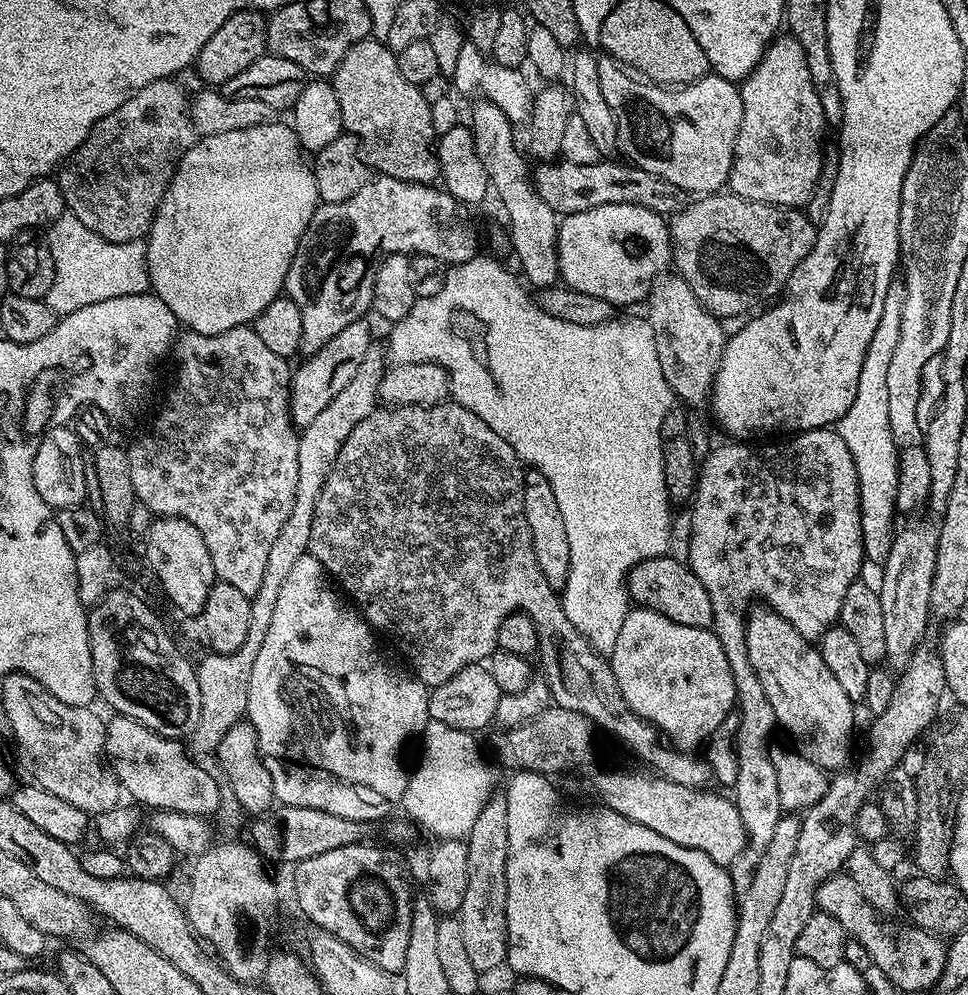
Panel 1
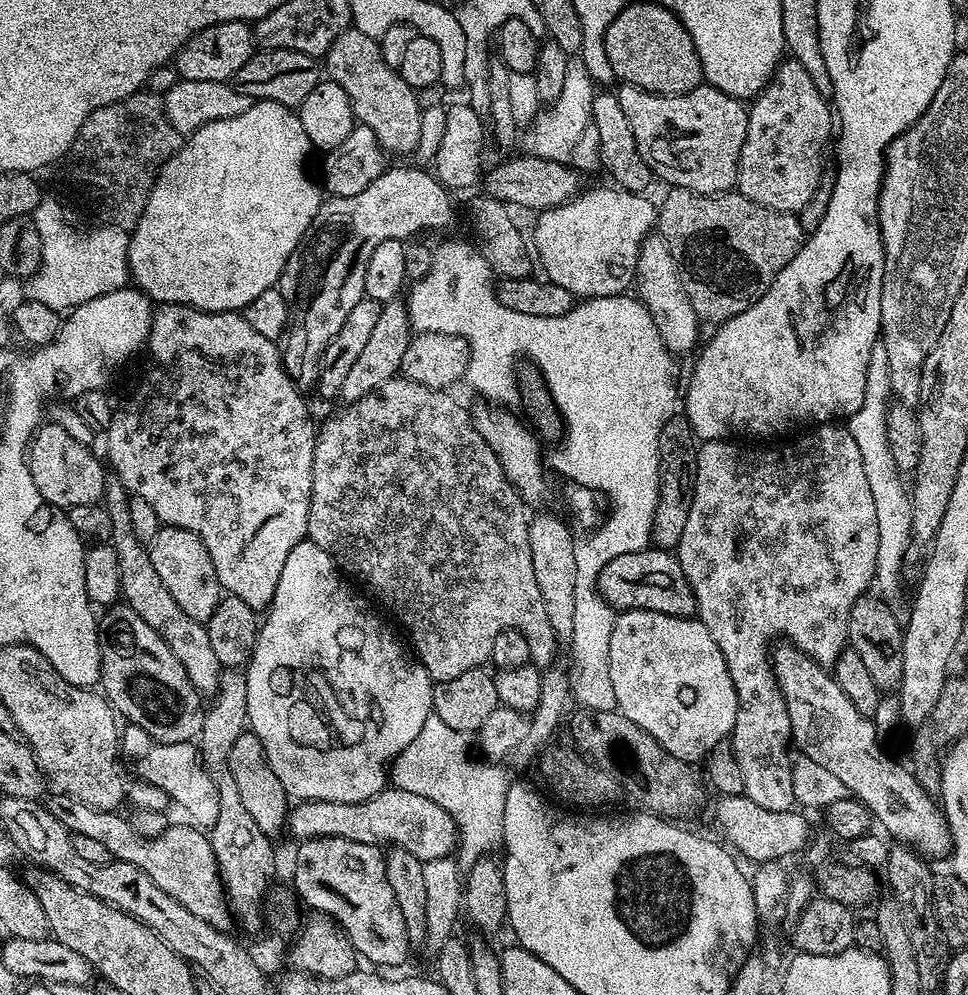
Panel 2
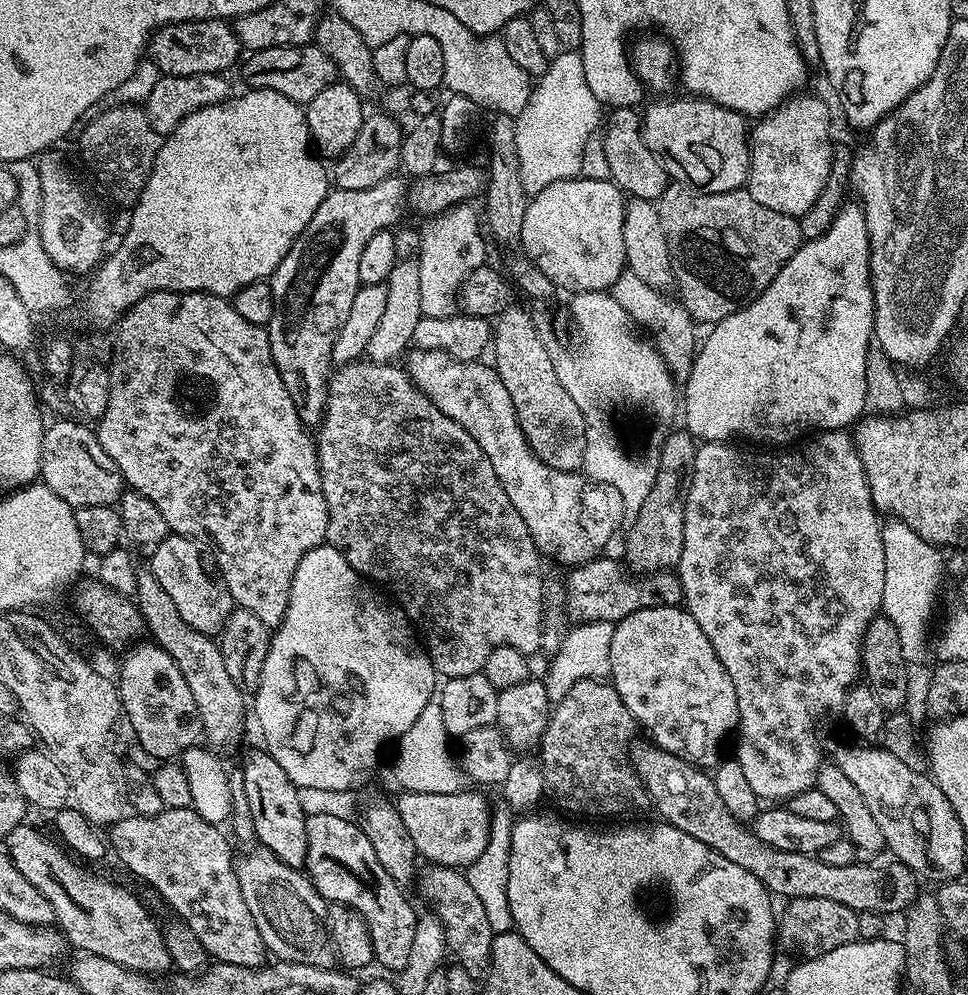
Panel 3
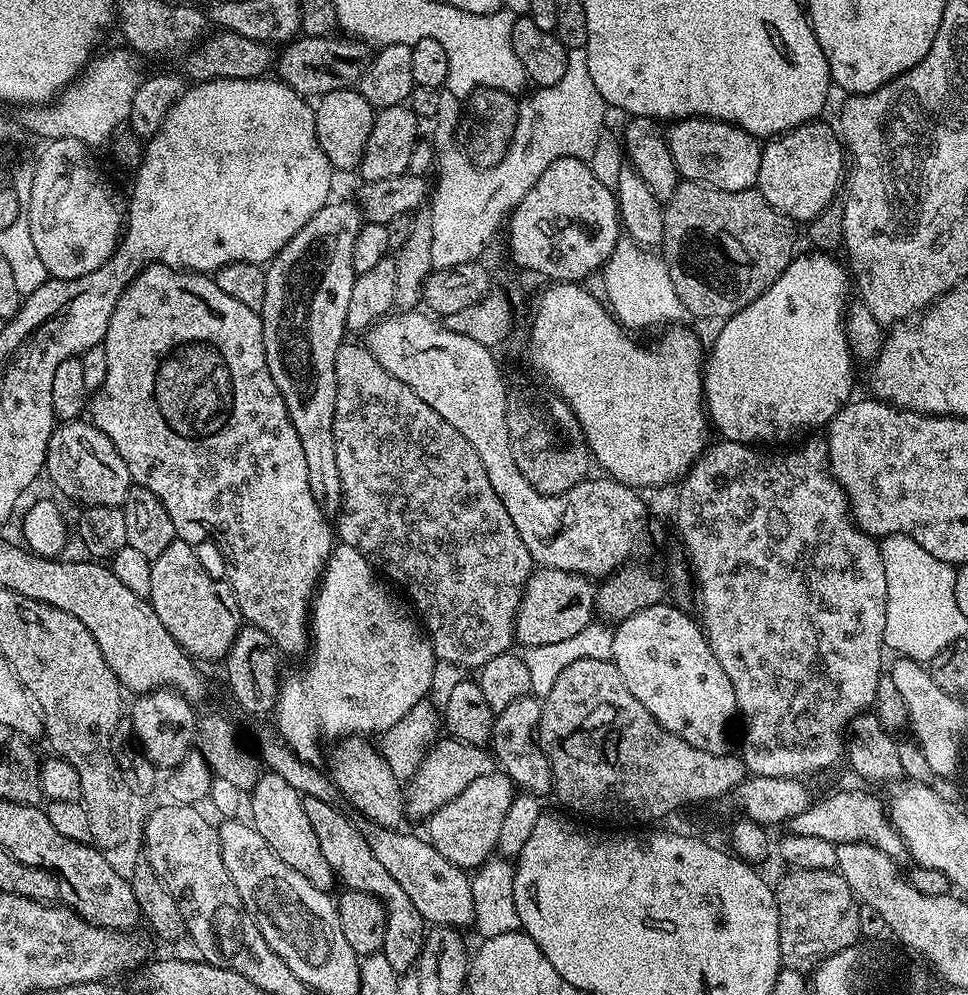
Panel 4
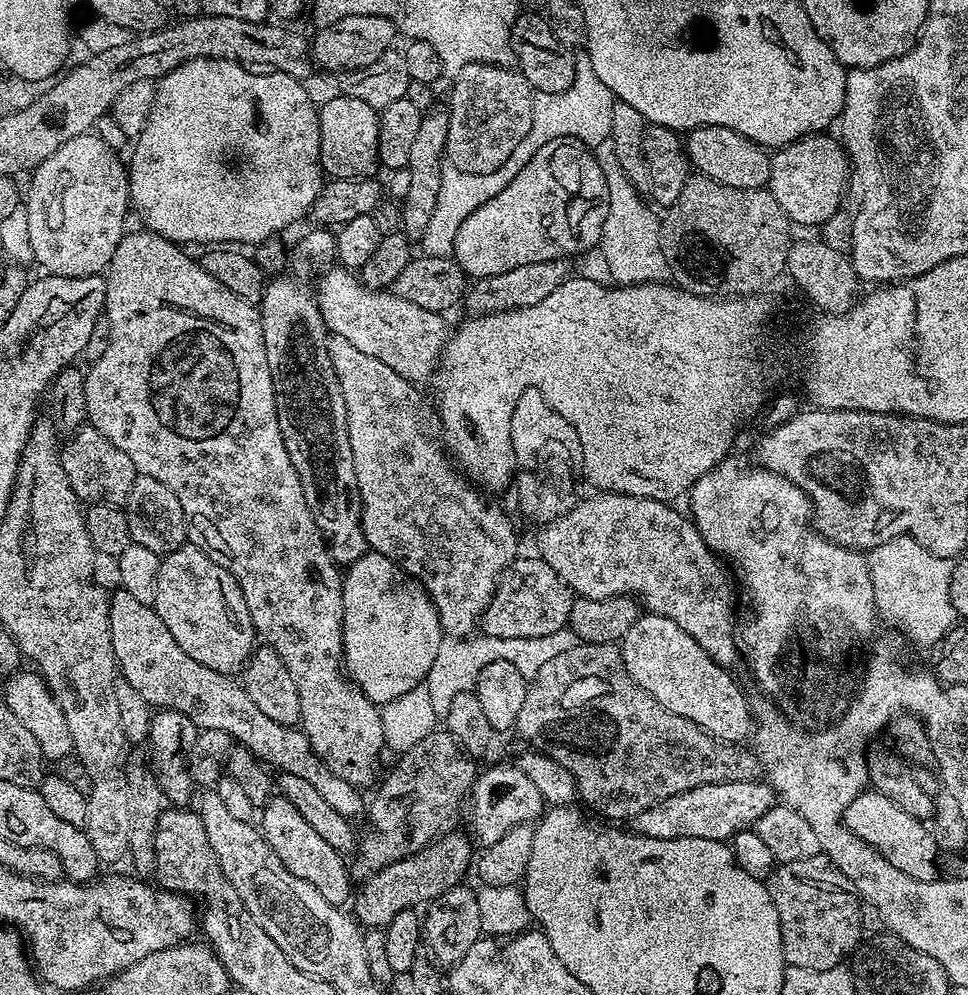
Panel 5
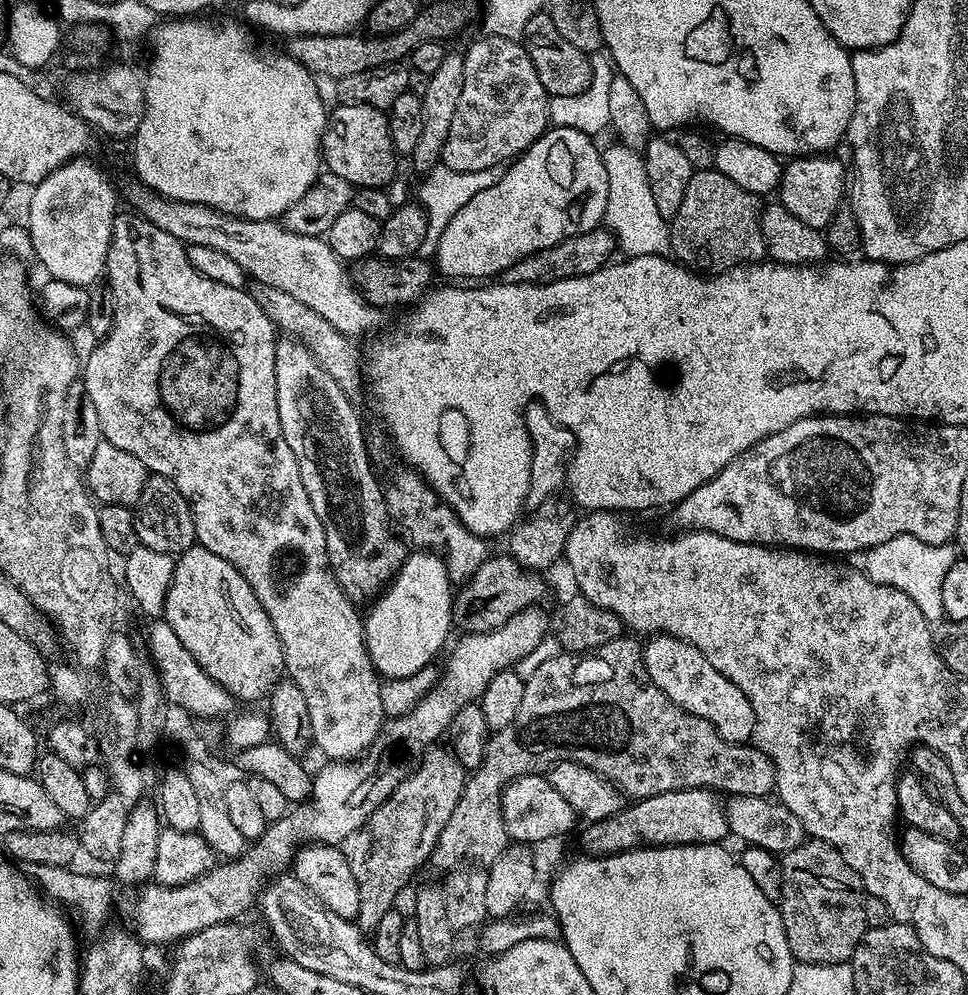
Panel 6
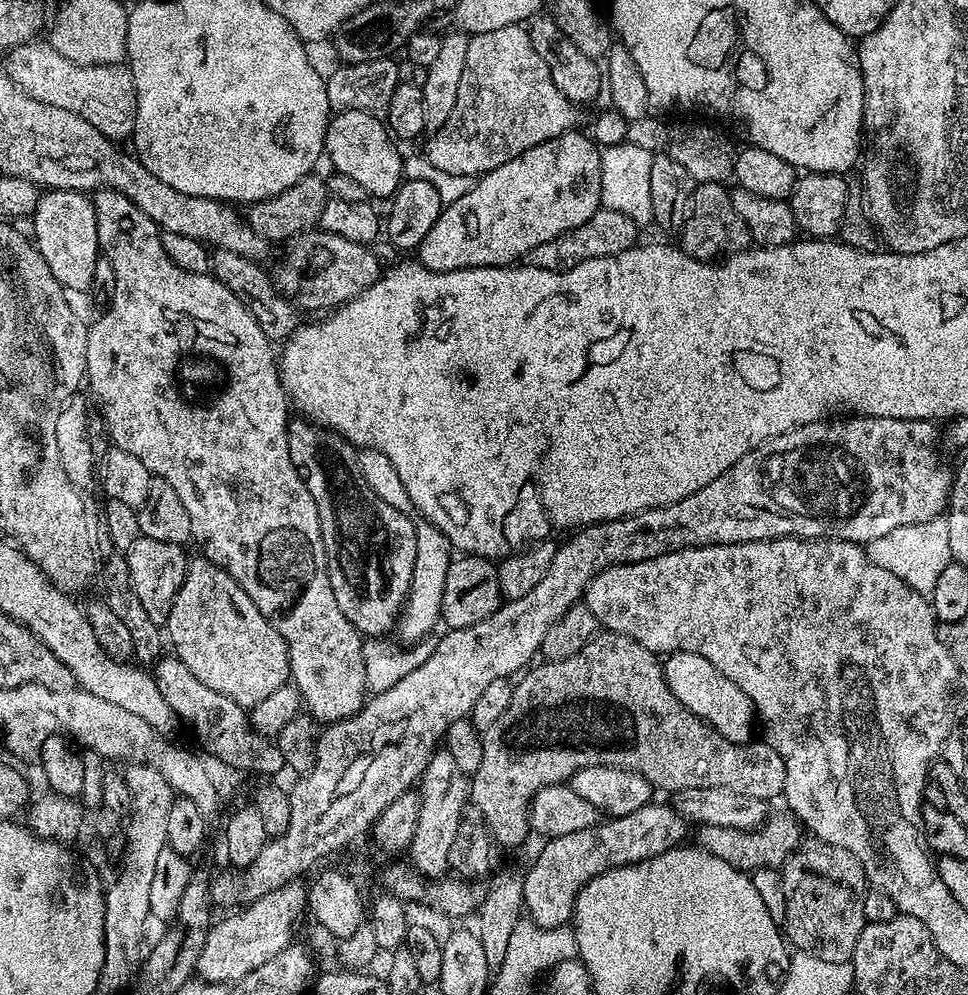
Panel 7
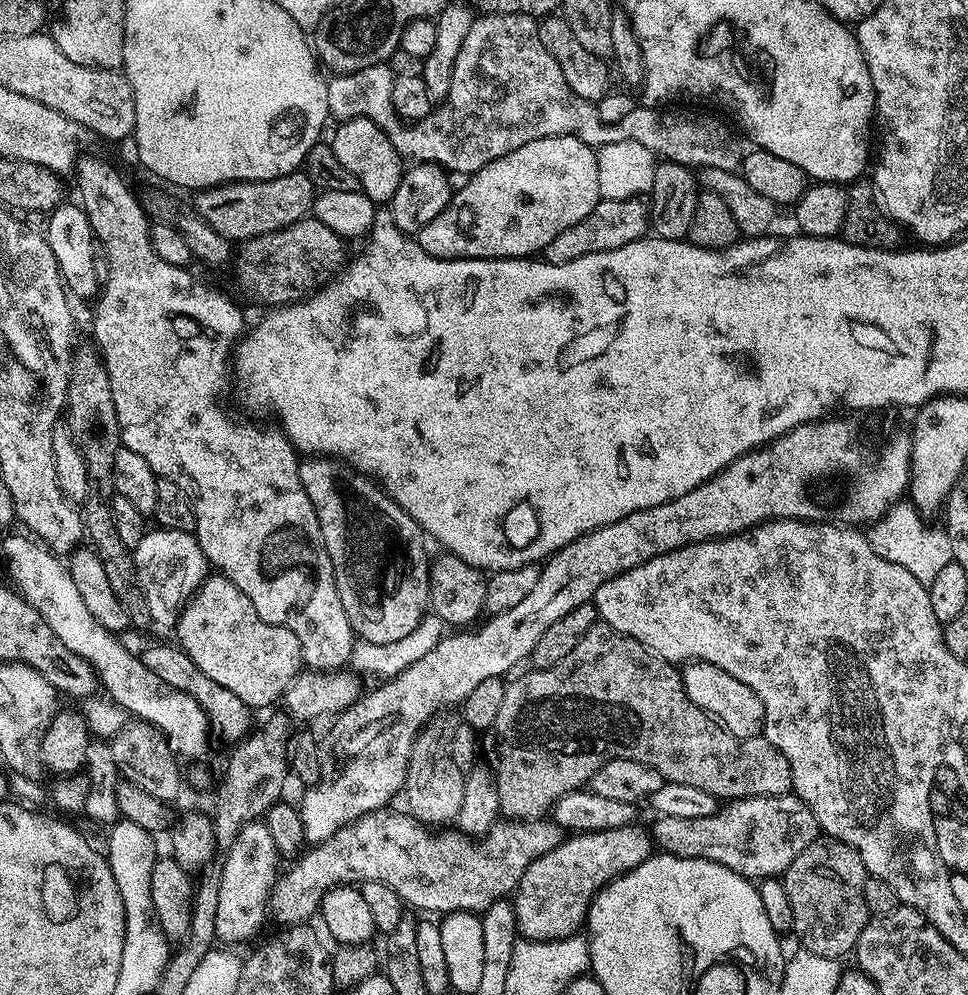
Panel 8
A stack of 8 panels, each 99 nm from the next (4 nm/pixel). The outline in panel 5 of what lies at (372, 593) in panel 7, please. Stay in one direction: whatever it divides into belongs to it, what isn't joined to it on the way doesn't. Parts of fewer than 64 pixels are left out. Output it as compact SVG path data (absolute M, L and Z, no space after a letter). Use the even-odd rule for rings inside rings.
M316 226L311 229L296 244L296 249L291 249L290 256L296 261L287 270L273 275L264 285L264 296L258 305L260 313L260 325L262 326L262 338L266 346L268 355L268 365L270 366L270 378L274 382L276 391L276 413L278 414L278 426L282 430L282 438L286 442L286 450L290 454L290 462L294 462L294 470L298 470L298 478L302 482L302 490L306 494L306 506L310 506L310 514L314 514L314 522L318 530L323 532L325 540L328 542L328 552L337 565L347 566L354 563L359 556L363 556L368 548L368 542L362 530L362 504L360 502L360 490L358 488L358 474L354 474L354 454L350 454L350 434L346 430L346 402L342 402L342 386L338 382L338 374L334 370L334 362L330 362L328 353L329 330L324 324L324 319L320 313L320 307L316 305L314 295L314 281L336 260L336 237L327 227Z

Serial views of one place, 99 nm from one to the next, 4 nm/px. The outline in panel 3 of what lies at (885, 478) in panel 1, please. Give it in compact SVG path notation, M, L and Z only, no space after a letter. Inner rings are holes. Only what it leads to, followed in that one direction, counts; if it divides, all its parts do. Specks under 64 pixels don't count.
M889 519L882 527L882 551L886 553L886 583L880 603L882 615L894 622L902 642L902 654L908 661L916 662L928 644L928 619L936 604L940 575L944 572L941 549L918 538L918 534L914 534L906 522Z

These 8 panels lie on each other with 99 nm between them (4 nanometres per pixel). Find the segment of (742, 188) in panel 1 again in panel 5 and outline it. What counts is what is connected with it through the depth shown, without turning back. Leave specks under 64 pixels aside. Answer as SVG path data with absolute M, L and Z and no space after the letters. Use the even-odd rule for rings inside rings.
M817 134L804 136L784 148L771 153L772 165L767 189L778 198L778 206L787 214L793 225L819 226L830 214L841 211L846 193L850 188L850 161L844 145L835 135Z

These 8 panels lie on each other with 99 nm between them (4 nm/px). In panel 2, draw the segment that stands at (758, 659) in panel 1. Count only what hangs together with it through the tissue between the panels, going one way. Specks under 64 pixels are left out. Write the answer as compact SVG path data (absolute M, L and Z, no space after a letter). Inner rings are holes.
M781 643L779 647L770 659L776 685L786 702L786 714L790 714L792 744L800 747L797 749L806 758L835 774L849 794L871 810L873 821L881 824L893 841L906 844L933 861L943 856L945 859L952 851L952 835L941 805L916 781L913 772L880 749L871 719L854 710L854 702L842 694L842 686L838 686L825 665L810 659L790 643Z

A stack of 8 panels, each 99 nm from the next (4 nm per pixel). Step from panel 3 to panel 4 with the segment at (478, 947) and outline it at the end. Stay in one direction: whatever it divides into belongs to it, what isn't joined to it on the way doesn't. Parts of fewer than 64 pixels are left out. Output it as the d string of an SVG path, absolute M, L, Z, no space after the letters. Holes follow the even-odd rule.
M371 822L361 823L359 829L370 850L374 850L374 858L378 858L378 862L386 866L390 878L406 890L406 898L414 902L424 921L432 926L461 930L475 925L472 881L465 869L454 866L450 858L442 858L442 854L438 854L438 850L423 835L407 836L404 830L383 828Z

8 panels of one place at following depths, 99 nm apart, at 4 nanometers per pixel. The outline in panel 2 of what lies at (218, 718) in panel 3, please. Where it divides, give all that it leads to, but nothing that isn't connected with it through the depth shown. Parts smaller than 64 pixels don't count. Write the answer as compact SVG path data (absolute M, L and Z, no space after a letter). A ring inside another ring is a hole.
M109 479L104 485L102 503L110 514L110 543L118 554L118 568L122 574L120 594L123 603L132 608L134 614L138 614L138 618L142 618L142 622L150 626L150 630L157 632L166 642L166 646L170 646L170 650L174 650L178 662L182 662L182 670L186 670L190 682L194 682L201 697L211 698L220 688L222 666L214 654L214 646L210 646L208 629L201 621L190 618L190 614L186 614L186 610L182 610L182 606L174 602L170 590L166 590L162 577L156 573L154 562L150 562L148 544L140 540L138 534L134 534L134 525L130 519L129 495L128 489L118 479Z

